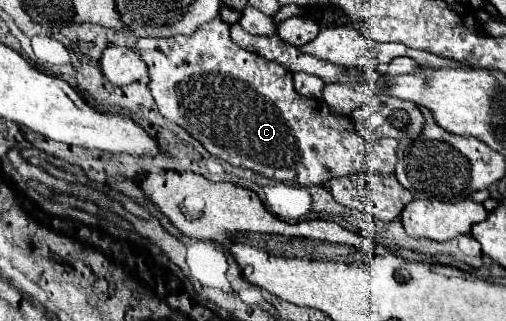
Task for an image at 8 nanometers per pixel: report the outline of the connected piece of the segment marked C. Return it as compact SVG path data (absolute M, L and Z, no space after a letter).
M220 20L208 22L190 38L138 38L132 46L146 62L150 72L148 88L158 104L160 114L182 126L196 138L212 156L258 172L270 180L292 182L300 186L320 186L344 174L394 174L398 142L394 138L364 140L356 134L350 118L338 118L330 112L324 100L300 96L292 86L292 72L282 64L260 58L236 46L230 38L230 28Z

